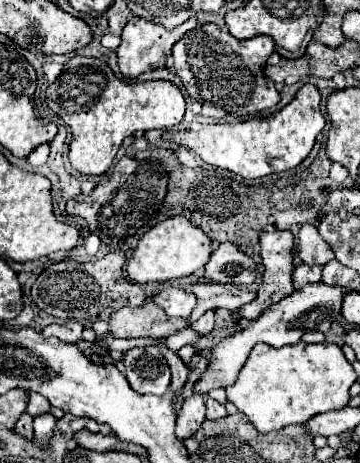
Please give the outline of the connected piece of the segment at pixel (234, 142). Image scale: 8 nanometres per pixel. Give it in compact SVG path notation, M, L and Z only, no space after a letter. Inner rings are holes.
M305 83L293 101L279 113L253 117L235 125L205 125L199 131L165 131L163 139L195 151L205 163L229 169L245 179L265 177L271 173L297 167L313 149L317 133L325 127L325 117L319 111L321 95L315 85Z

